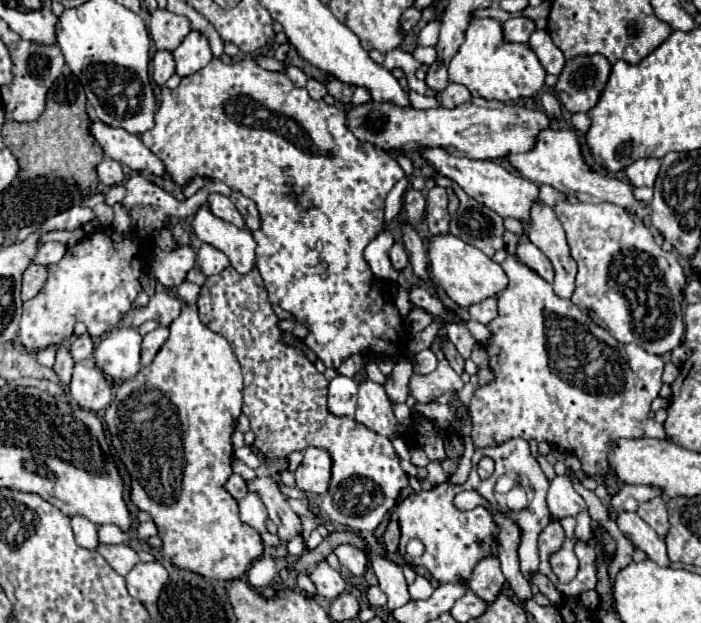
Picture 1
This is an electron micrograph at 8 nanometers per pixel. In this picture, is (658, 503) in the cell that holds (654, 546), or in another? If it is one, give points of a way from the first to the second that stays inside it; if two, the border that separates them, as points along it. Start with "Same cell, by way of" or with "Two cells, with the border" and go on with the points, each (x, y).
Two cells, with the border (637, 512), (637, 515), (645, 523), (648, 523), (649, 527), (654, 529), (659, 537), (664, 538)

